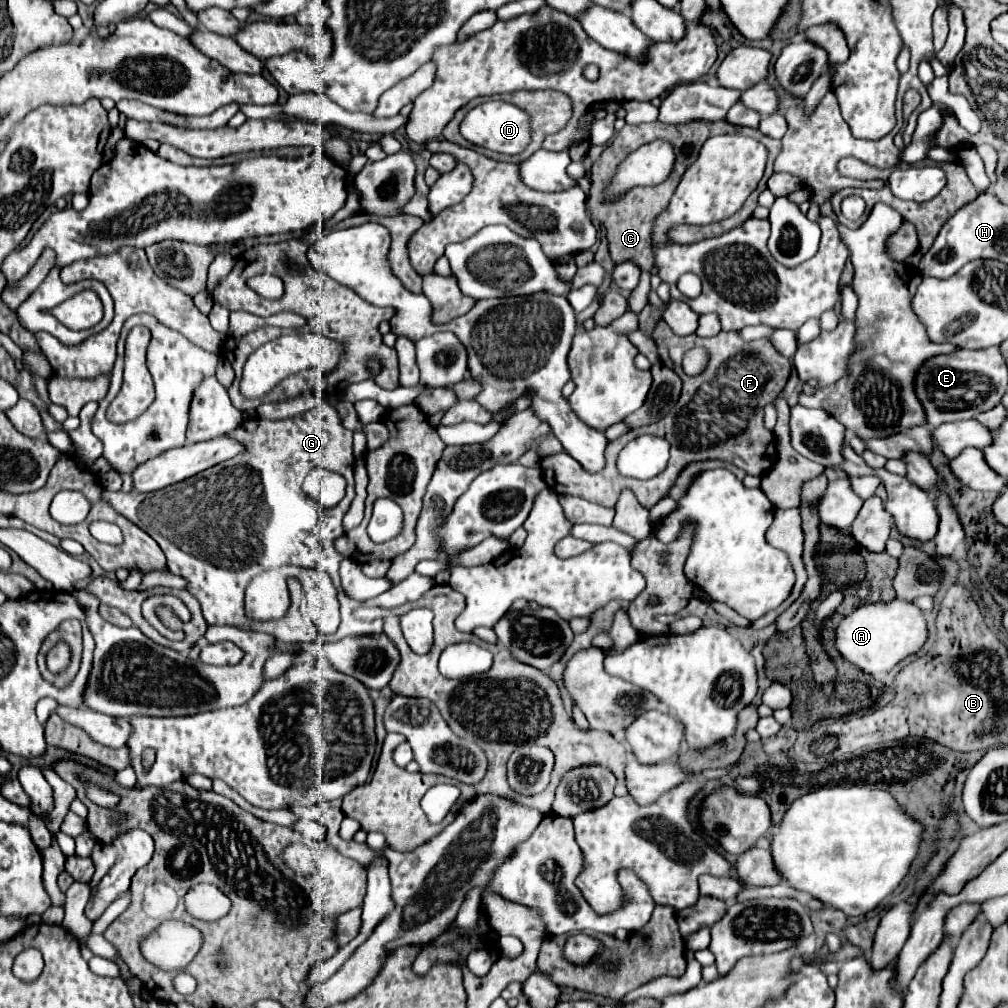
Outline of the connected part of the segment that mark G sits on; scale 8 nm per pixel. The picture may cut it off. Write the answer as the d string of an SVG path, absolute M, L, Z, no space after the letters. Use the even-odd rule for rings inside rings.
M319 399L319 405L311 411L295 415L291 419L281 421L267 421L267 419L247 419L237 431L229 433L235 439L241 439L247 447L245 453L211 467L209 471L201 471L173 487L165 487L161 491L151 493L125 493L125 491L101 491L101 499L109 503L117 513L125 515L131 523L141 527L147 535L151 535L161 551L167 557L167 569L173 575L179 575L187 581L185 589L199 601L201 613L209 625L237 625L243 629L265 631L273 635L281 643L307 643L317 641L317 633L313 633L313 625L305 623L299 611L299 601L295 601L295 579L287 579L289 593L291 593L291 607L287 615L279 621L253 621L246 617L243 611L243 593L247 583L261 571L279 567L279 565L305 565L313 569L329 571L341 599L341 625L333 635L333 641L343 637L361 637L361 635L375 635L381 633L383 621L375 619L371 623L363 623L353 617L353 611L363 603L349 599L339 581L339 565L345 559L333 541L345 531L341 521L347 513L353 497L355 497L355 481L353 467L356 462L353 457L353 433L341 425L341 417L335 409L335 399ZM313 467L321 467L327 471L341 473L347 479L347 495L335 509L315 507L313 499L305 495L301 489L303 479ZM335 511L337 517L323 517Z

